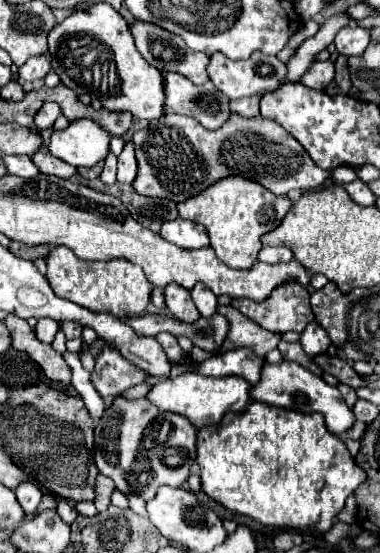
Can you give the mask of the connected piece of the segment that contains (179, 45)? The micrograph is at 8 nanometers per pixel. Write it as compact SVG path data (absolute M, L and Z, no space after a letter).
M140 20L134 22L134 24L130 26L130 30L132 30L132 34L134 34L134 42L136 42L138 52L144 56L144 60L146 60L150 66L154 66L154 68L158 68L158 70L162 70L162 72L178 72L178 74L190 78L194 84L204 84L204 82L210 80L210 78L208 78L208 72L206 72L206 66L208 66L208 60L210 60L210 58L208 58L204 52L192 52L180 36L174 36L172 32L162 30L162 28L156 26L156 24L148 24L148 22L144 24L144 22L140 22Z

